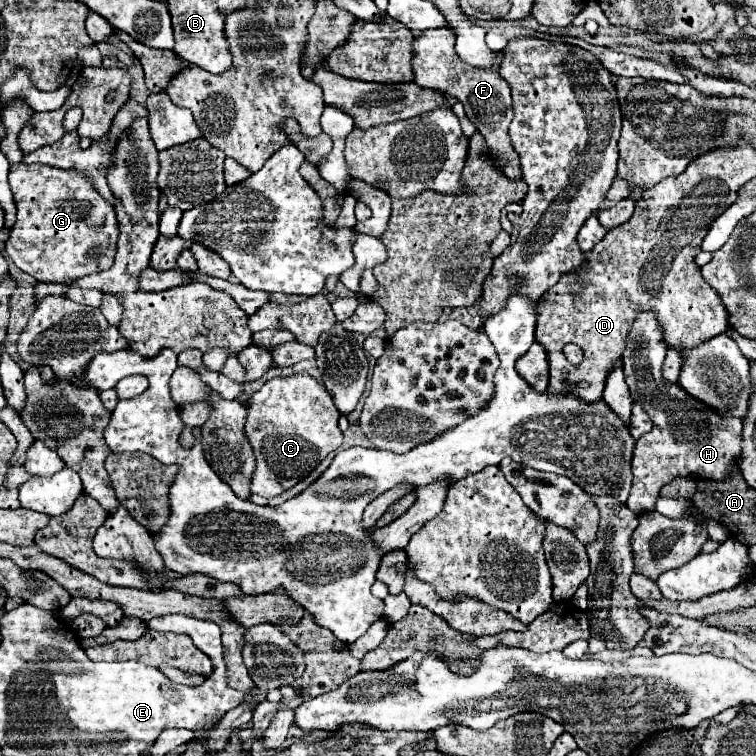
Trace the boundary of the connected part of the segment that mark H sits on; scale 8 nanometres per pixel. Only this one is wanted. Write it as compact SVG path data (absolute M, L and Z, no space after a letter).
M641 311L641 315L635 317L633 327L629 331L629 337L627 337L627 343L625 343L623 371L625 371L625 381L629 385L633 401L643 405L643 409L647 411L647 415L653 421L653 429L649 433L645 433L641 439L637 439L637 445L633 451L631 467L633 467L635 479L633 479L631 495L627 501L627 507L633 513L651 511L657 497L659 497L661 487L667 485L669 481L673 481L675 477L695 477L695 479L721 481L723 477L727 477L727 467L739 459L743 421L739 421L735 417L723 419L717 413L711 413L711 409L707 409L705 405L699 405L697 399L687 397L687 393L683 393L683 389L679 389L677 383L663 381L661 365L663 365L665 353L667 353L667 343L663 341L663 329L659 327L655 313L653 311Z

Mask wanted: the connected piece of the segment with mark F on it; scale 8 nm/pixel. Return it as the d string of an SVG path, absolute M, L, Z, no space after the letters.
M439 27L423 31L413 39L413 83L423 89L433 89L443 95L455 97L463 103L469 121L475 125L475 131L485 139L485 153L503 175L511 181L521 179L521 163L509 139L509 123L513 121L513 101L509 83L499 75L503 55L497 53L497 61L491 69L479 69L459 59L455 53L455 33L453 29Z

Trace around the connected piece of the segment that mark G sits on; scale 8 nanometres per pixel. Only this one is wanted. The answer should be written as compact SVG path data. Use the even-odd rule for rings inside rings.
M17 163L9 169L9 187L13 191L17 207L17 223L13 225L11 237L5 243L5 251L21 271L35 277L35 281L71 283L83 275L99 273L111 267L117 249L119 223L113 207L107 205L107 201L103 201L99 193L95 193L87 175L55 169L41 163Z

